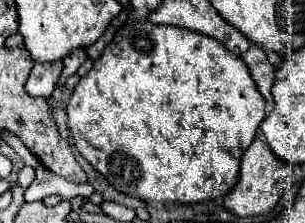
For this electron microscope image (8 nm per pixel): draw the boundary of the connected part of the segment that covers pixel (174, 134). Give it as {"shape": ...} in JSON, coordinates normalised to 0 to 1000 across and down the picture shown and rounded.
{"shape":[[[436,94],[397,121],[370,184],[338,220],[331,256],[305,283],[305,309],[266,345],[252,390],[239,399],[239,435],[220,471],[220,561],[233,578],[233,614],[246,632],[252,677],[397,865],[449,883],[462,901],[528,901],[528,910],[659,910],[711,892],[757,857],[757,839],[784,803],[784,713],[797,677],[823,650],[823,632],[843,605],[843,578],[856,543],[869,534],[869,444],[843,408],[843,381],[830,372],[830,345],[816,336],[816,309],[803,300],[797,265],[744,229],[711,175],[593,130],[561,112],[502,112],[489,94]]]}

